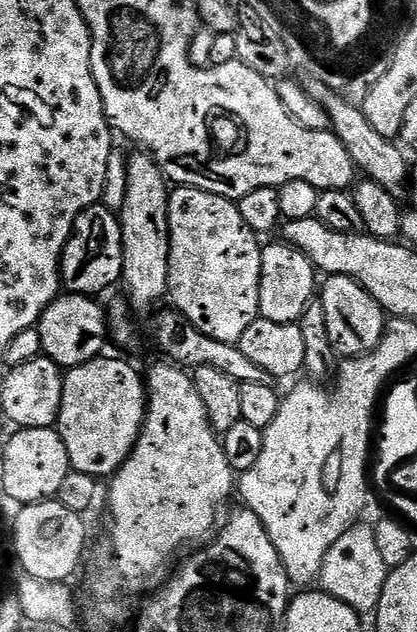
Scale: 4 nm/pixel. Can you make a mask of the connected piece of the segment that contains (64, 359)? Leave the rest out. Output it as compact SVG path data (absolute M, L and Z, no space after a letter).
M60 293L43 310L37 323L43 354L61 368L80 366L104 353L103 345L109 342L105 329L105 310L95 303L94 297L85 294Z

